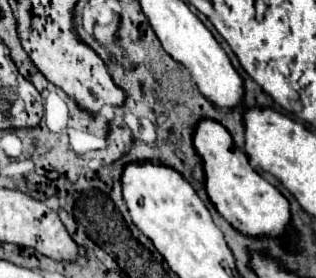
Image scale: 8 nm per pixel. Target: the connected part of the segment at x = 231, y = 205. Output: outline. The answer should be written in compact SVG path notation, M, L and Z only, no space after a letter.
M201 119L193 133L193 145L197 155L203 159L205 171L205 189L215 205L215 209L241 233L257 237L257 235L273 235L281 237L289 223L289 203L287 199L267 183L251 165L245 153L235 149L231 133L213 119Z

